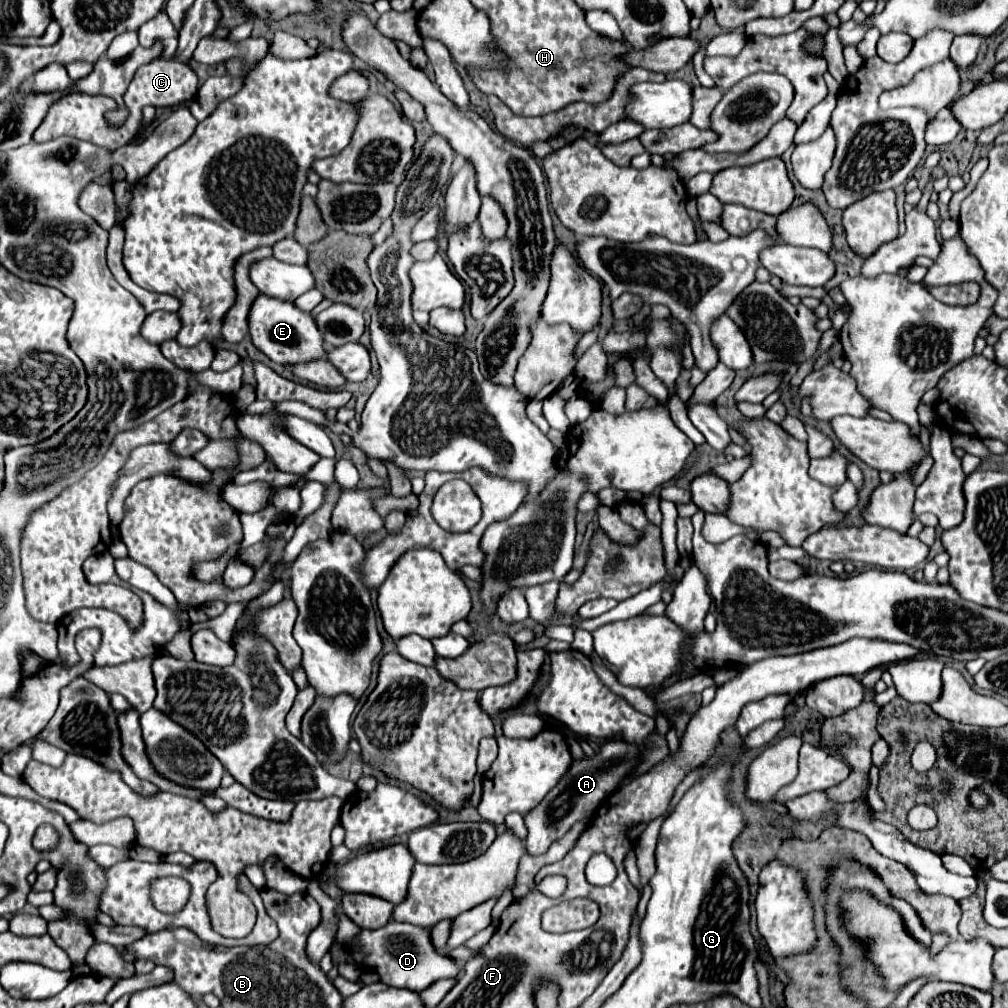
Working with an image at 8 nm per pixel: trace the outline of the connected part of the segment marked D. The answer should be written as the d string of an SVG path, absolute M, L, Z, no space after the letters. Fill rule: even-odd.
M389 920L379 930L361 930L355 944L349 946L353 952L363 954L363 968L373 970L379 974L379 980L393 988L405 988L411 992L423 992L437 980L445 978L459 978L463 972L457 962L447 956L445 952L439 952L435 944L431 944L431 932L427 928L419 928L405 922Z

